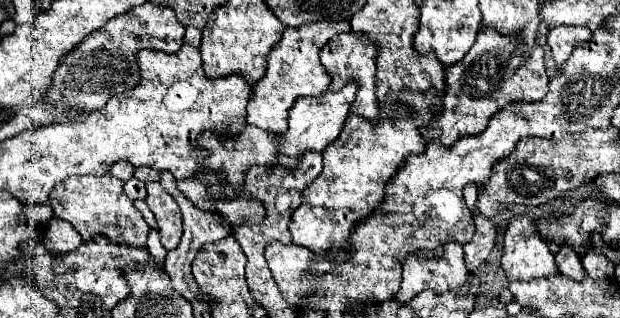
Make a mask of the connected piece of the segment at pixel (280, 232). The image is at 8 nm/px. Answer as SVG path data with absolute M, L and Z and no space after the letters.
M306 151L300 159L298 169L294 169L294 171L286 171L282 167L265 167L264 165L252 166L246 171L240 195L252 195L266 209L266 217L260 223L260 227L246 227L246 221L240 223L238 227L232 227L232 235L236 237L236 241L240 243L240 247L244 249L244 253L248 257L246 281L248 281L252 293L280 291L276 287L276 281L272 279L272 273L270 273L268 265L266 265L264 249L272 241L290 243L290 231L288 231L290 217L296 211L296 207L302 203L302 191L320 175L320 171L322 171L322 153L316 153L316 151Z

